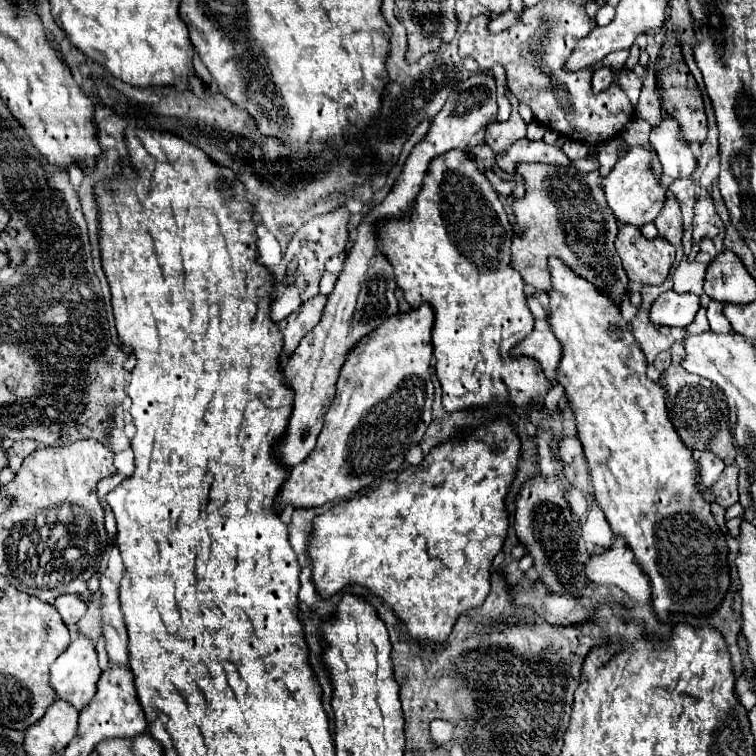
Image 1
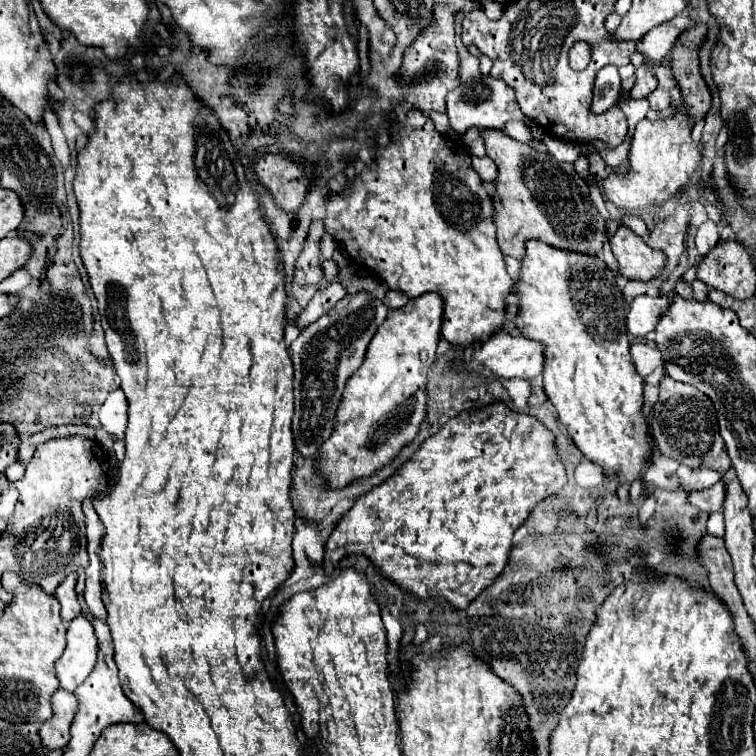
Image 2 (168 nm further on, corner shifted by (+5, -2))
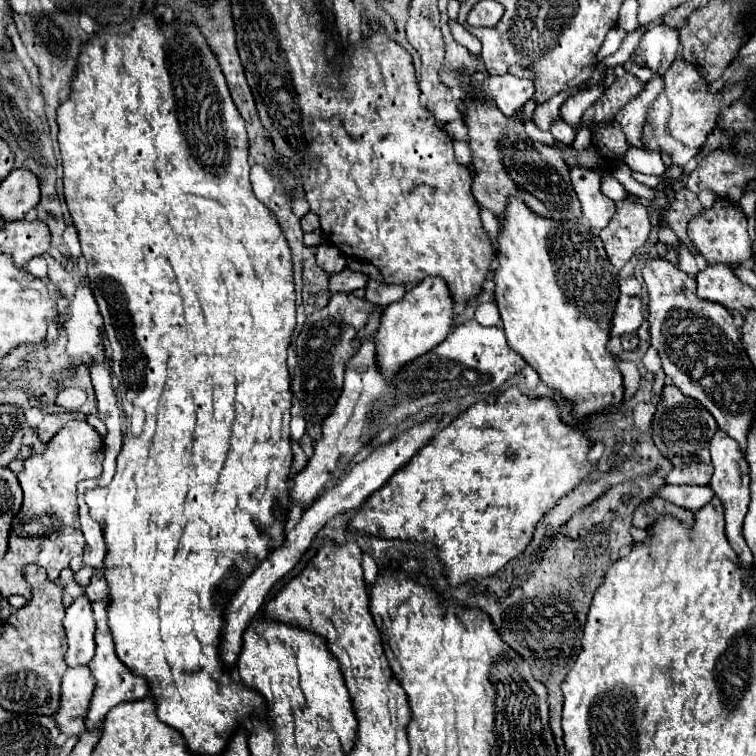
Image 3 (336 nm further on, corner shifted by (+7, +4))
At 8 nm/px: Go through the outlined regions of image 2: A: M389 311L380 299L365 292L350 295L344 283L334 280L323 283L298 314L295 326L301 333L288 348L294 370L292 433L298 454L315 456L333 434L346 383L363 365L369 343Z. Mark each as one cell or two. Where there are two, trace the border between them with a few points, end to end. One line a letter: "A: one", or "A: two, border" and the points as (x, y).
A: two, border (348, 294), (345, 294), (329, 310), (301, 330)

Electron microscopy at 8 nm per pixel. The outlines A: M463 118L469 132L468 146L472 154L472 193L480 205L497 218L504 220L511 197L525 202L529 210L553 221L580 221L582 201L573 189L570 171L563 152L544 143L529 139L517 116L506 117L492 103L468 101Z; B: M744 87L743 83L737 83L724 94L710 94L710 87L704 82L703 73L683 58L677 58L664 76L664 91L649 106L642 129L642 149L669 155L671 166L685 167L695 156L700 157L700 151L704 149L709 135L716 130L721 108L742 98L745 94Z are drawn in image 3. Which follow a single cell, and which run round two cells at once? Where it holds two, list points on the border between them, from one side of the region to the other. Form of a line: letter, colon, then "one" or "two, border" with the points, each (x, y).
A: one
B: one

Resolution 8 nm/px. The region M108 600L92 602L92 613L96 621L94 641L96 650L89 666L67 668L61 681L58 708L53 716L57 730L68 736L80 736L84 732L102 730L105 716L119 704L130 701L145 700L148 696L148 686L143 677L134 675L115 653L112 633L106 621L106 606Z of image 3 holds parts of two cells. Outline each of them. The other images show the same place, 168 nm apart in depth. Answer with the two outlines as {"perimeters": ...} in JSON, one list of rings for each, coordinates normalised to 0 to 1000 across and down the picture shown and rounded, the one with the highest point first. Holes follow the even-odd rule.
{"perimeters":[[[[143,794],[122,796],[122,811],[127,821],[127,835],[124,848],[127,860],[123,872],[118,877],[119,894],[124,899],[124,914],[119,922],[118,935],[111,948],[111,962],[114,968],[130,968],[135,966],[139,947],[157,931],[169,931],[172,927],[192,926],[196,921],[196,907],[189,896],[177,893],[161,874],[157,874],[152,864],[148,837],[140,821],[140,802]]],[[[118,881],[89,884],[81,901],[77,937],[70,947],[75,966],[90,974],[114,968],[111,948],[124,914]]]]}

